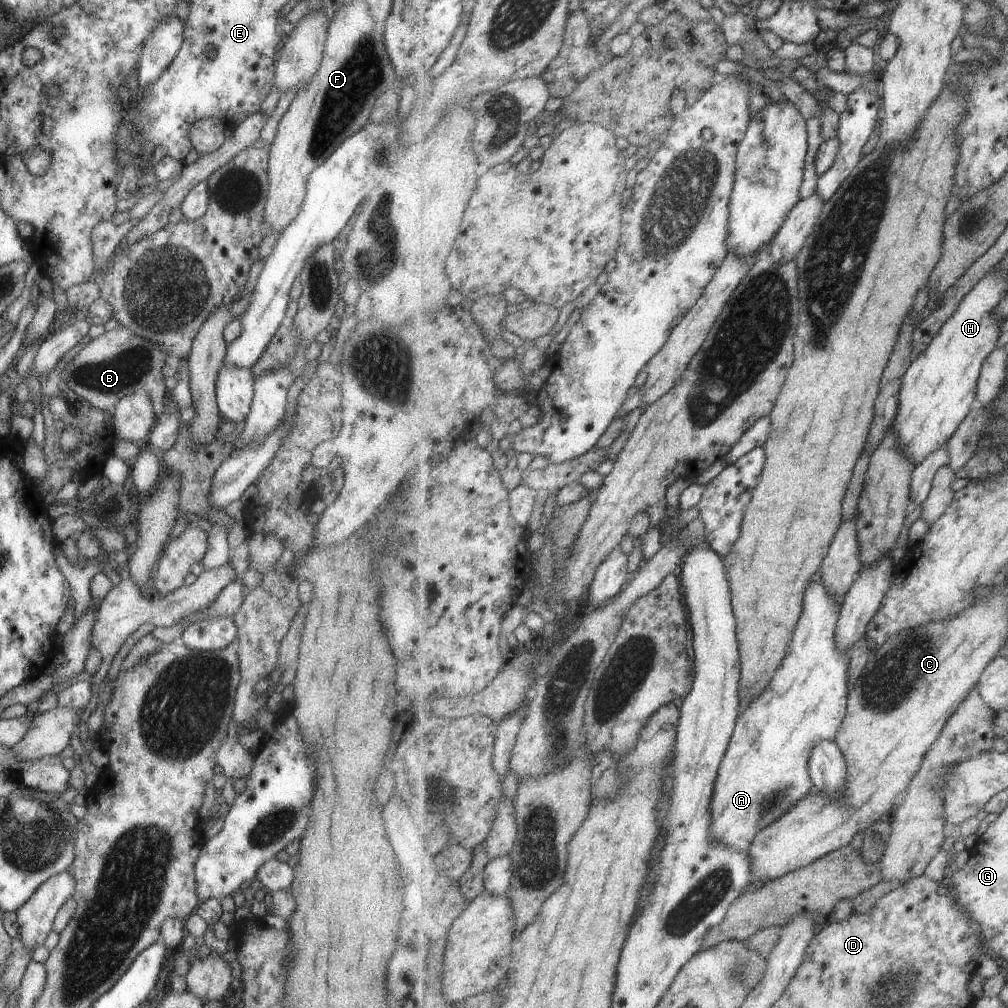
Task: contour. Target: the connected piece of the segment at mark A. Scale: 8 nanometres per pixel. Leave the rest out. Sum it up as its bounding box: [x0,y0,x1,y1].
[713,581,850,850]

